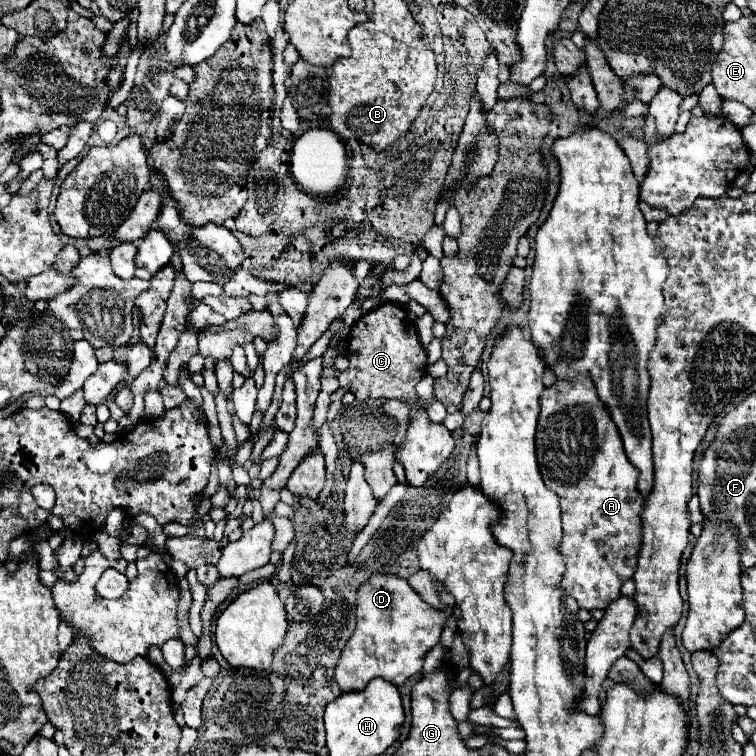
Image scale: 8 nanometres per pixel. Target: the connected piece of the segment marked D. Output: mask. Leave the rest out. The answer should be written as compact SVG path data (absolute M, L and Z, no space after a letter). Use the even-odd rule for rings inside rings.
M371 576L357 590L357 624L335 668L339 688L343 692L363 690L373 678L383 678L395 686L407 682L407 678L421 672L425 652L439 642L447 616L447 612L423 604L401 576Z

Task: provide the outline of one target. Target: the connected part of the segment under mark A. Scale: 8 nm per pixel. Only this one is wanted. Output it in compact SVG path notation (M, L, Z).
M583 376L579 382L557 380L545 388L541 396L541 414L537 424L537 460L547 488L555 490L561 502L563 538L559 554L565 562L565 574L561 580L563 592L567 592L579 608L607 608L611 600L619 598L621 584L635 574L635 560L639 558L639 512L643 512L643 500L637 490L639 470L627 460L623 442L607 406L599 400L591 376Z

